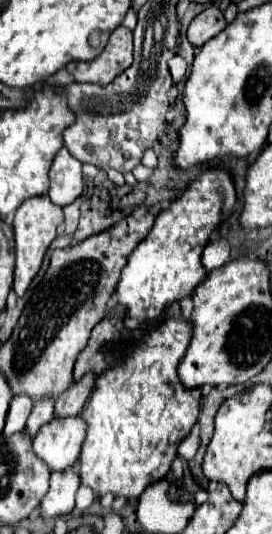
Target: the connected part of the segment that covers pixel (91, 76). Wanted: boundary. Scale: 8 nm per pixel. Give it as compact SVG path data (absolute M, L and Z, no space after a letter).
M119 26L103 52L91 62L73 62L67 70L73 74L75 82L91 82L107 86L133 62L133 34L131 30Z

